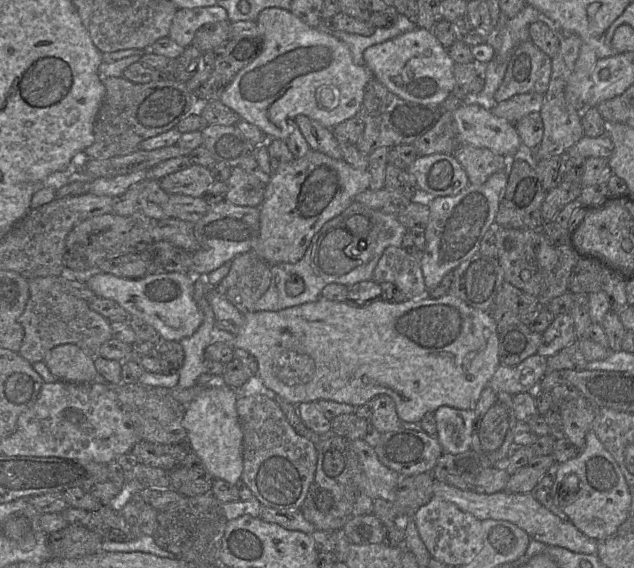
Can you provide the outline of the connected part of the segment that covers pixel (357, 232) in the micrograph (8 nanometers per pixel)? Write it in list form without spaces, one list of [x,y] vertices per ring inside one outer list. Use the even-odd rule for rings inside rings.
[[[353,201],[342,213],[326,222],[312,237],[304,256],[297,263],[280,263],[271,266],[271,283],[266,293],[256,302],[256,311],[280,311],[317,301],[323,288],[330,283],[339,283],[350,287],[361,281],[372,280],[373,272],[384,250],[389,246],[401,247],[404,234],[408,230],[399,222],[397,214],[383,213],[370,209]],[[290,275],[302,278],[305,289],[298,296],[290,296],[286,292],[286,283]]]

